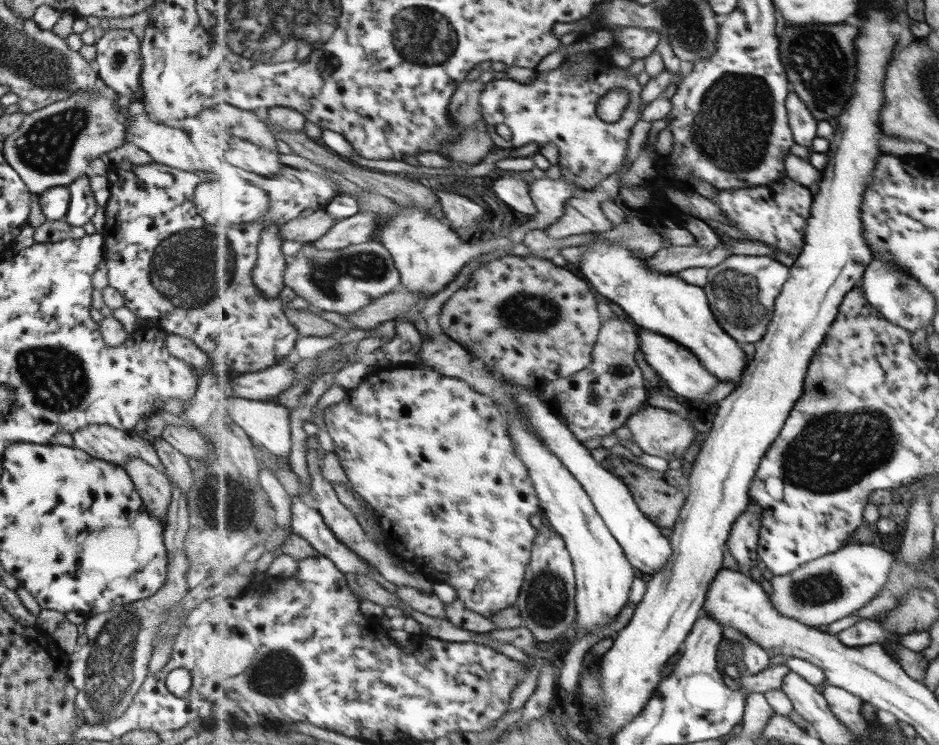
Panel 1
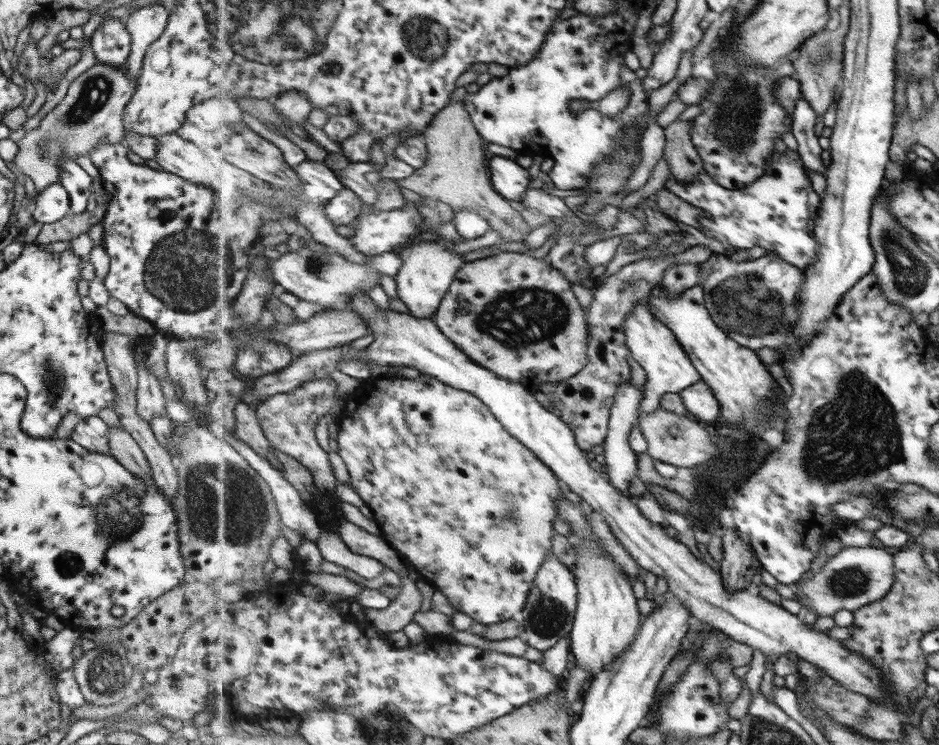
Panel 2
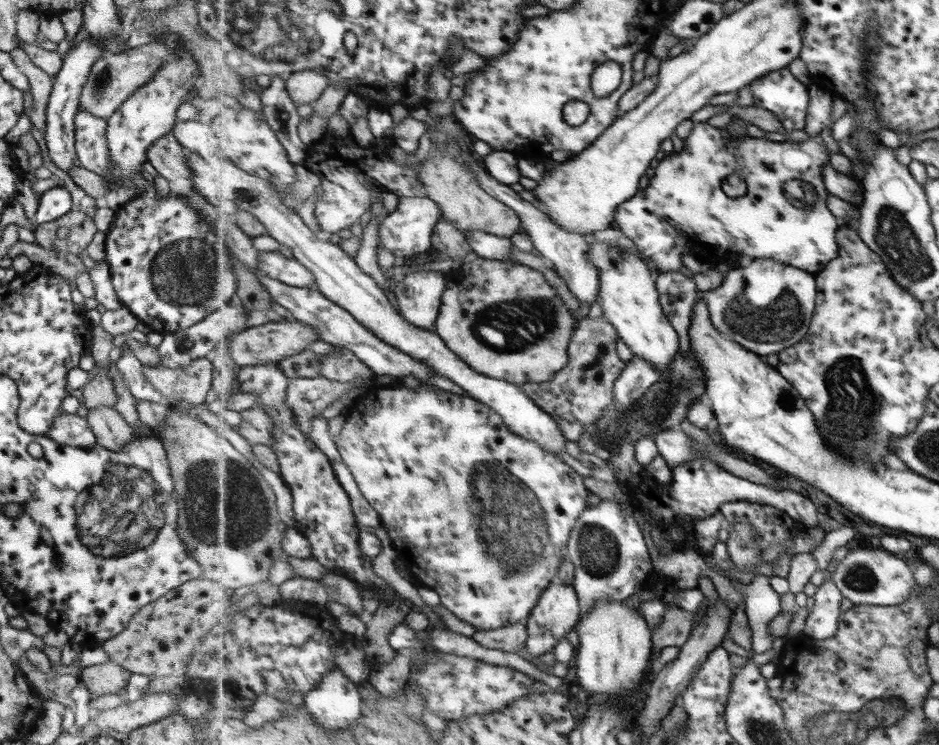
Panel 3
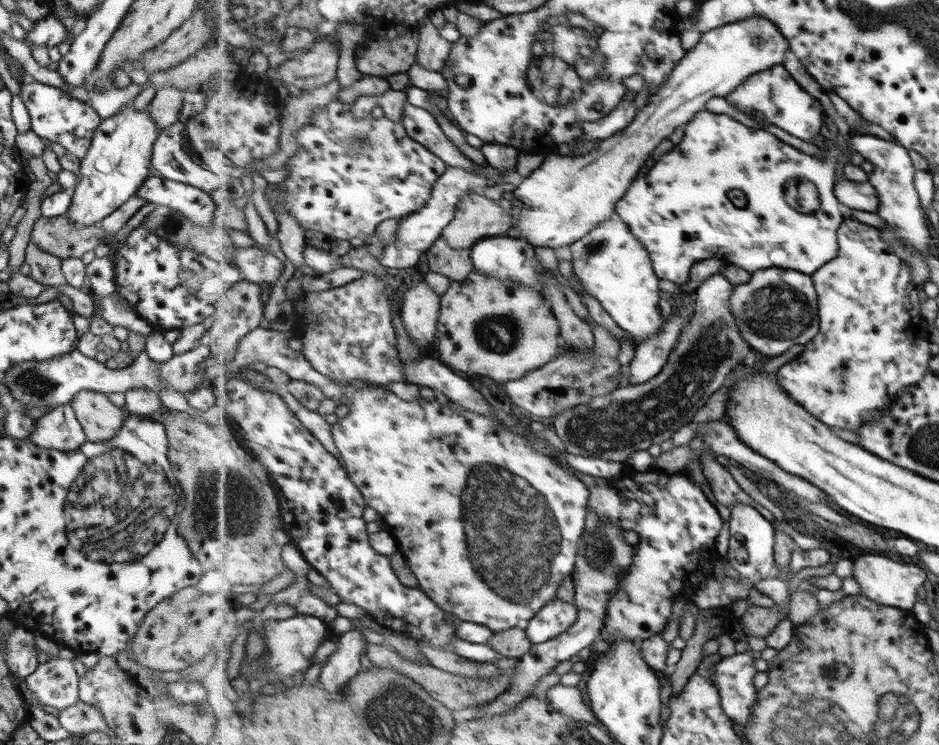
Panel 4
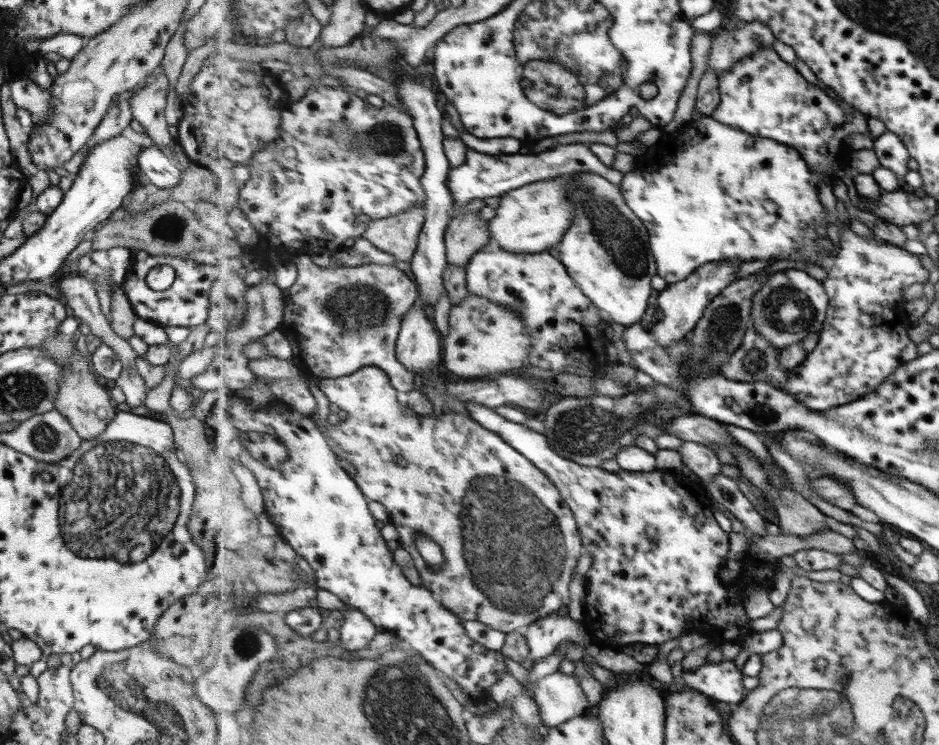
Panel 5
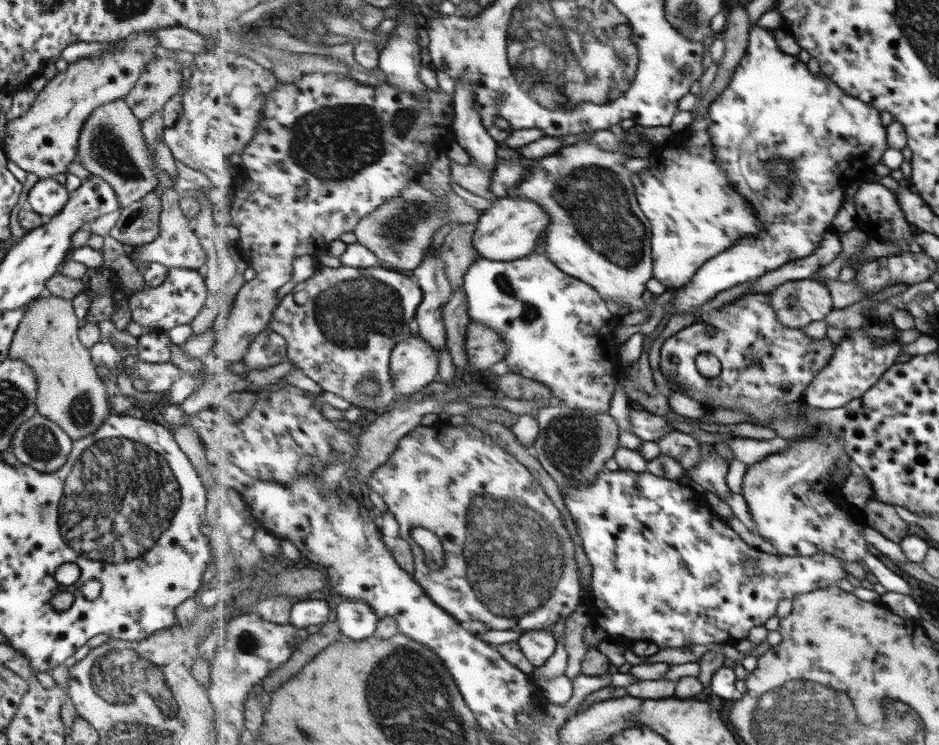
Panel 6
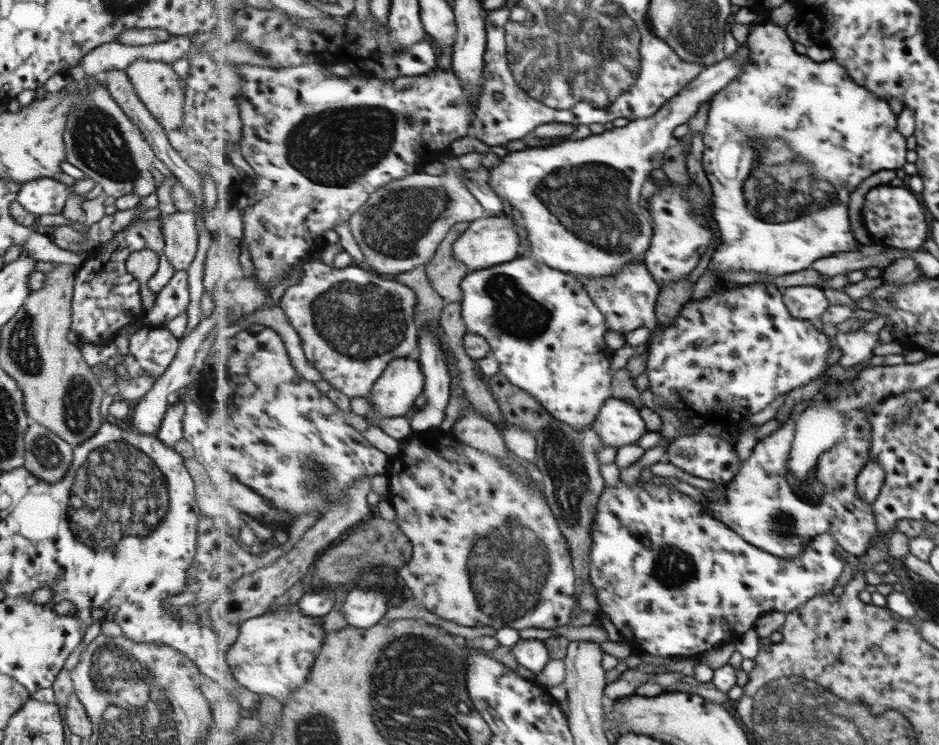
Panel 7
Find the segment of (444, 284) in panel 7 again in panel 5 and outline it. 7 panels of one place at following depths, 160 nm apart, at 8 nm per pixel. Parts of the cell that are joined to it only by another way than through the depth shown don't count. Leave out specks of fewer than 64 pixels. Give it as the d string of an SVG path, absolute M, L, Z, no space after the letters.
M479 212L454 217L445 234L446 254L450 265L465 267L489 242L491 220L480 220Z

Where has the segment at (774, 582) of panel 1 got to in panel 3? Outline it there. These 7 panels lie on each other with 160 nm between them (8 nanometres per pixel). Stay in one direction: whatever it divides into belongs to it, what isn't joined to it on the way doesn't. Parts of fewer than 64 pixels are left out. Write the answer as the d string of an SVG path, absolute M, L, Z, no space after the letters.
M860 547L850 552L838 563L832 576L834 583L842 590L843 596L854 605L866 604L881 606L894 606L906 601L913 591L913 574L901 562L895 558L895 554L889 554L882 548L875 549Z

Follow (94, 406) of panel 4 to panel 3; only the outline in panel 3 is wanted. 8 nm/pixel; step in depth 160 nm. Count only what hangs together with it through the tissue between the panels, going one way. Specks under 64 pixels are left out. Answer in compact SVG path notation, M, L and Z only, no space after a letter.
M101 405L90 408L84 419L94 434L95 442L113 452L119 451L133 438L133 429L113 407Z

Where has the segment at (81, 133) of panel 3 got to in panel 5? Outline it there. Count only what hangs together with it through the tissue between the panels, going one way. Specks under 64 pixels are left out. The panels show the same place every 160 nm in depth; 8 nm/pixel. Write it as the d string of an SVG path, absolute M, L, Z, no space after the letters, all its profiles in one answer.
M27 77L11 81L10 96L16 107L31 113L33 123L44 123L50 115L50 94L48 88L40 88Z

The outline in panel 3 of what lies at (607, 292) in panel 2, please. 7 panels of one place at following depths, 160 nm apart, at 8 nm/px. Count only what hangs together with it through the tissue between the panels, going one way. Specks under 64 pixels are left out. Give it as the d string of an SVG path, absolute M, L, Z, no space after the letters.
M585 316L580 320L568 348L567 366L555 373L551 380L528 381L527 384L521 385L525 394L532 398L537 406L552 414L568 440L574 442L579 440L586 428L601 418L607 407L614 405L614 388L626 367L626 362L617 356L617 342L619 342L619 334L615 326L605 317L593 319Z

